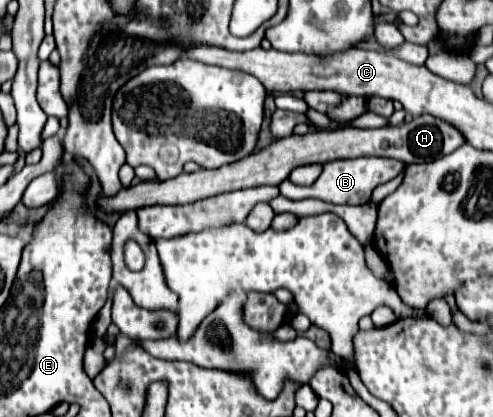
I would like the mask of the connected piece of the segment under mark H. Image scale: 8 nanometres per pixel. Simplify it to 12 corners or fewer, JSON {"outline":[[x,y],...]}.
{"outline":[[432,115],[400,127],[290,135],[218,169],[144,181],[104,211],[182,205],[258,185],[294,167],[376,155],[406,165],[458,149]]}

